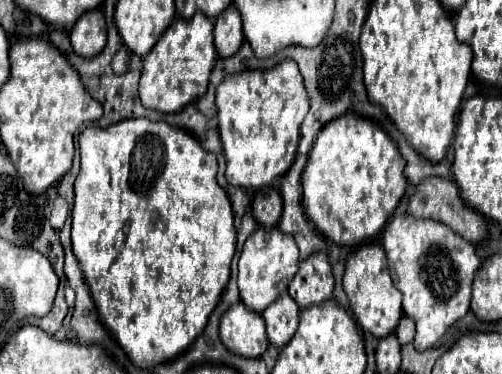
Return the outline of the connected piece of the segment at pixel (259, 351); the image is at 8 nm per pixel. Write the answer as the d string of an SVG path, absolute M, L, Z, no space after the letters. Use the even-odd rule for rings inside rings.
M242 302L228 308L220 320L222 344L244 358L260 358L268 348L266 326L260 314L248 312Z

